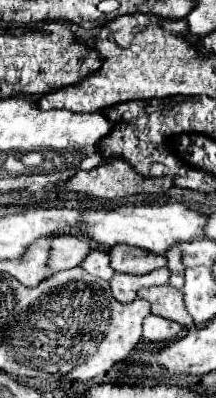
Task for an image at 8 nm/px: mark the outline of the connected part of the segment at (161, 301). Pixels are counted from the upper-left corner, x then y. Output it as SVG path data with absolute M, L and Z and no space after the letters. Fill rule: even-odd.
M169 285L165 287L145 287L139 291L139 297L147 299L151 303L151 313L161 315L165 319L177 321L185 327L193 327L193 319L185 309L183 293L179 289L173 289Z

